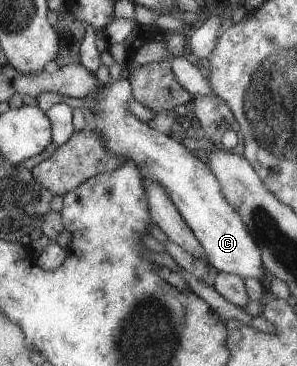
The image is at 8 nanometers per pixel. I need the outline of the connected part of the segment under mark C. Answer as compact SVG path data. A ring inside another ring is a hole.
M131 72L119 81L109 81L97 92L99 102L96 107L89 109L93 111L94 130L103 135L111 152L120 159L134 160L142 175L165 187L186 223L204 246L207 260L216 271L236 274L245 280L256 278L267 282L269 275L265 271L261 245L246 225L239 209L227 200L218 176L194 155L194 151L191 153L192 148L185 147L183 141L173 141L169 133L159 133L152 129L149 122L140 121L128 111L128 103L134 99L130 75Z

